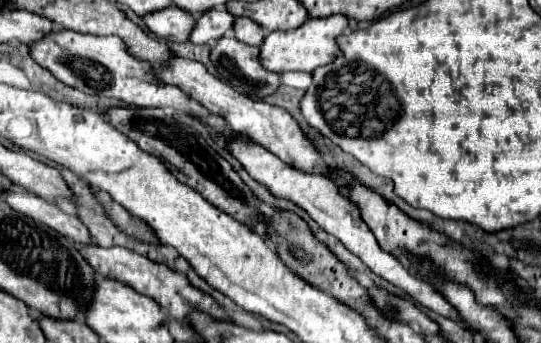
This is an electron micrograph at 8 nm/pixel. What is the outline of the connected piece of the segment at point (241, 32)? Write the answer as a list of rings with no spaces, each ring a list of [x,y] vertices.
[[[236,18],[232,32],[240,42],[250,44],[250,46],[260,46],[266,36],[266,30],[262,26],[258,26],[256,22],[252,22],[250,18]]]

